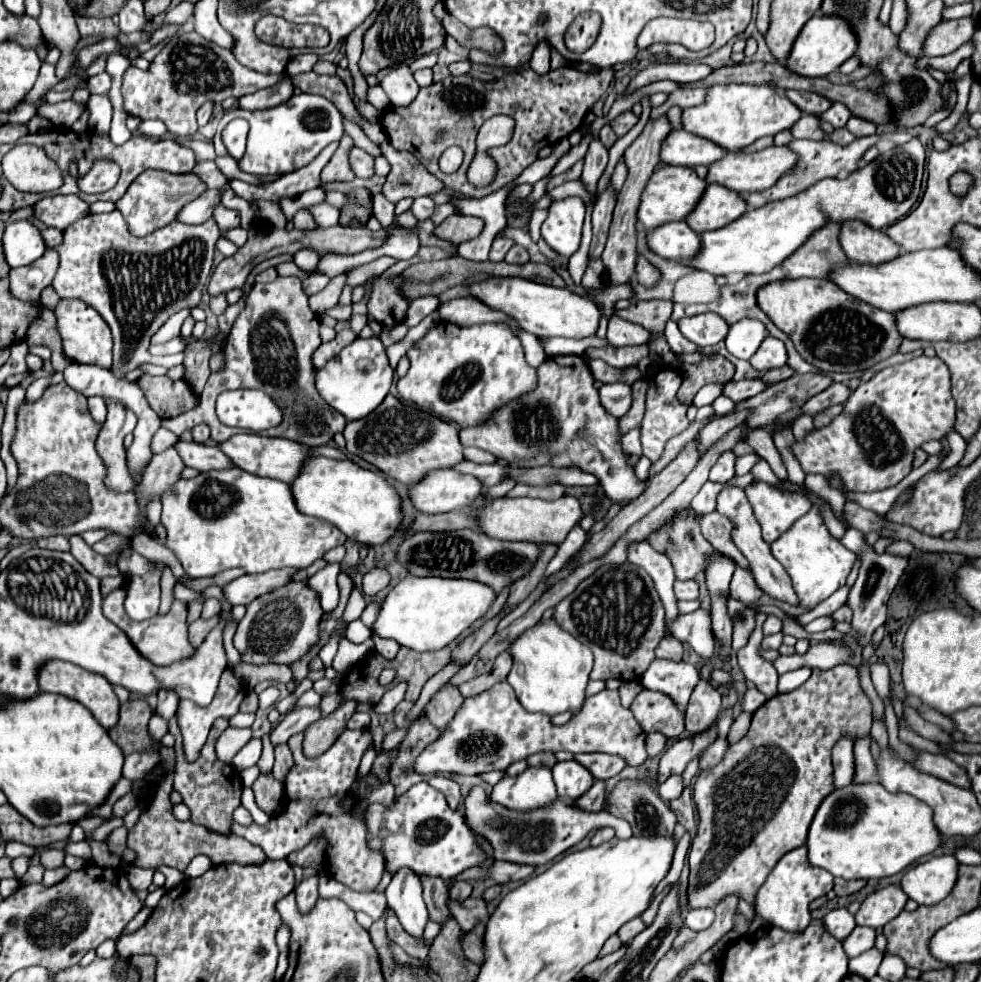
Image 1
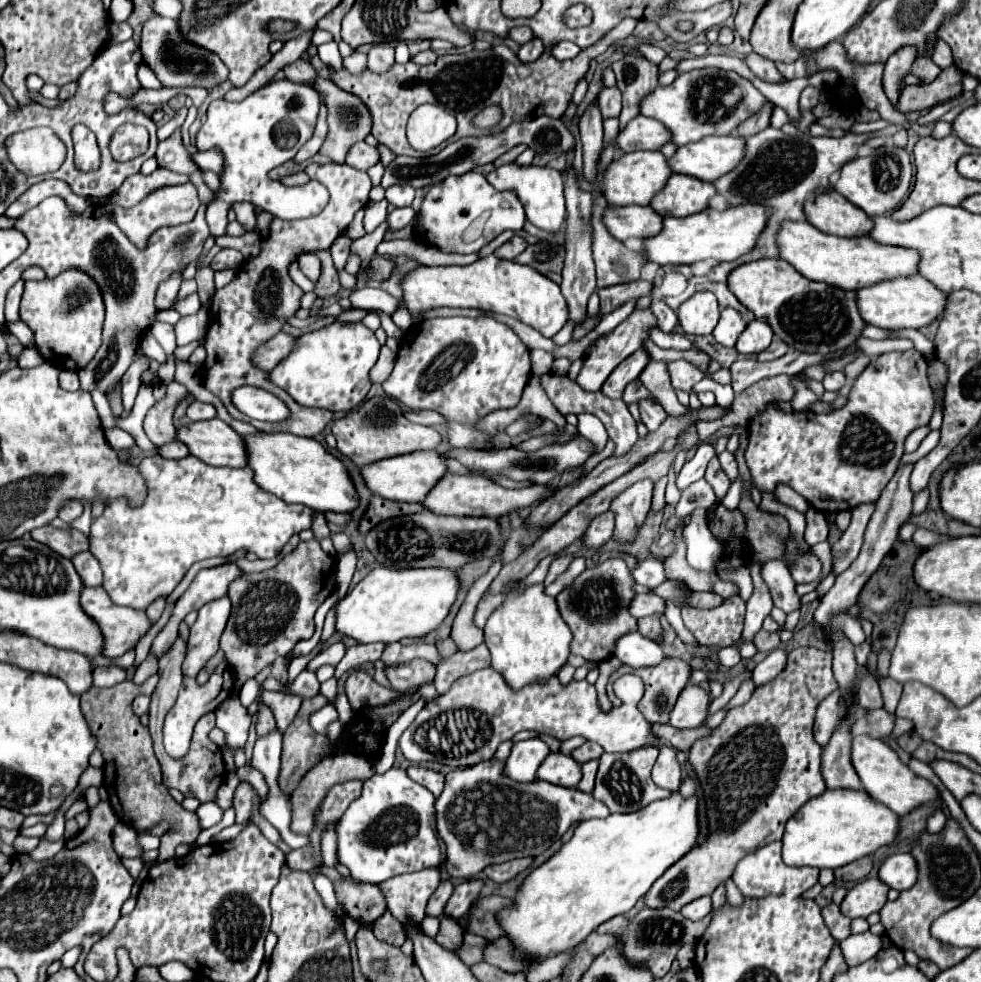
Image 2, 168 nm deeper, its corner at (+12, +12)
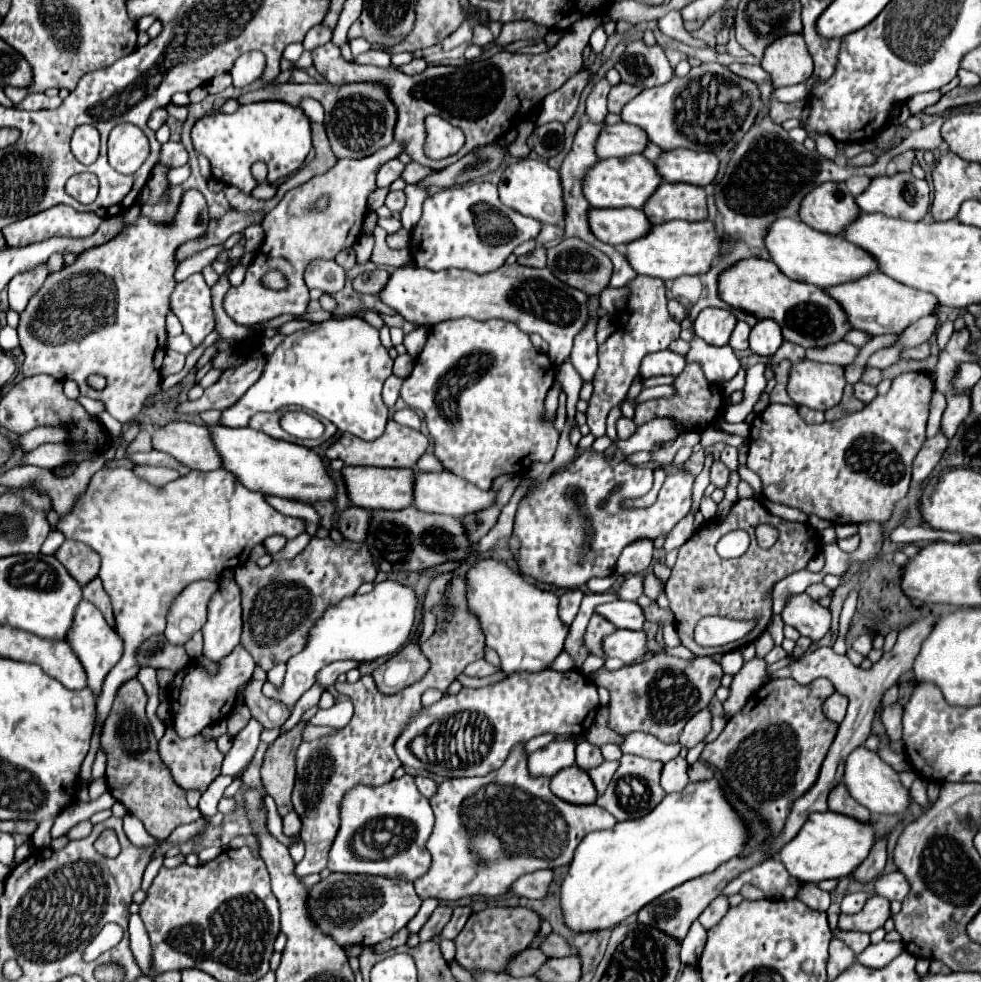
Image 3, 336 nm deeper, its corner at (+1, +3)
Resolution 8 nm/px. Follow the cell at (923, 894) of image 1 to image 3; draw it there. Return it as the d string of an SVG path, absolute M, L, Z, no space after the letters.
M891 872L891 874L881 874L875 882L875 892L877 896L883 896L887 900L903 900L909 894L907 880L901 876L901 872Z

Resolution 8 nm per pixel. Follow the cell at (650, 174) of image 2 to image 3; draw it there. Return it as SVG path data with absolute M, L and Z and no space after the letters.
M633 154L625 158L597 160L585 172L583 194L593 208L623 208L623 206L643 208L645 200L649 200L649 196L653 194L653 190L657 190L661 182L663 180L661 176L657 176L657 170L653 168L653 164L641 154Z

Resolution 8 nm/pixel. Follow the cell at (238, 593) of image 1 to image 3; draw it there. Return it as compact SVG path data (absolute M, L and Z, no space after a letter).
M199 580L179 592L167 612L165 636L171 644L185 644L207 620L209 596L217 590L217 582Z

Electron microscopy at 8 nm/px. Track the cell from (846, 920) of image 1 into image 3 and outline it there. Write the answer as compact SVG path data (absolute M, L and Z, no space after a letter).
M835 930L833 932L835 936L841 936L841 940L855 952L855 954L861 954L871 942L869 942L869 934L863 934L863 932L841 932L841 930Z

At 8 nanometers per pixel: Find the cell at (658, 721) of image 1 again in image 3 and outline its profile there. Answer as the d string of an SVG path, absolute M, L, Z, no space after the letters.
M655 654L647 662L613 672L607 672L605 668L593 672L593 684L605 686L611 694L607 726L621 736L631 732L647 732L665 744L677 742L687 720L709 706L721 678L723 668L715 658L683 660L667 654Z

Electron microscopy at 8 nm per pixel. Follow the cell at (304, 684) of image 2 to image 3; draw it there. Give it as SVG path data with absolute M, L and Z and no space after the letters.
M341 660L341 662L333 662L333 664L325 666L325 668L319 672L317 682L327 690L331 684L335 684L335 680L337 680L339 674L345 674L347 670L357 668L357 666L359 666L357 660Z

